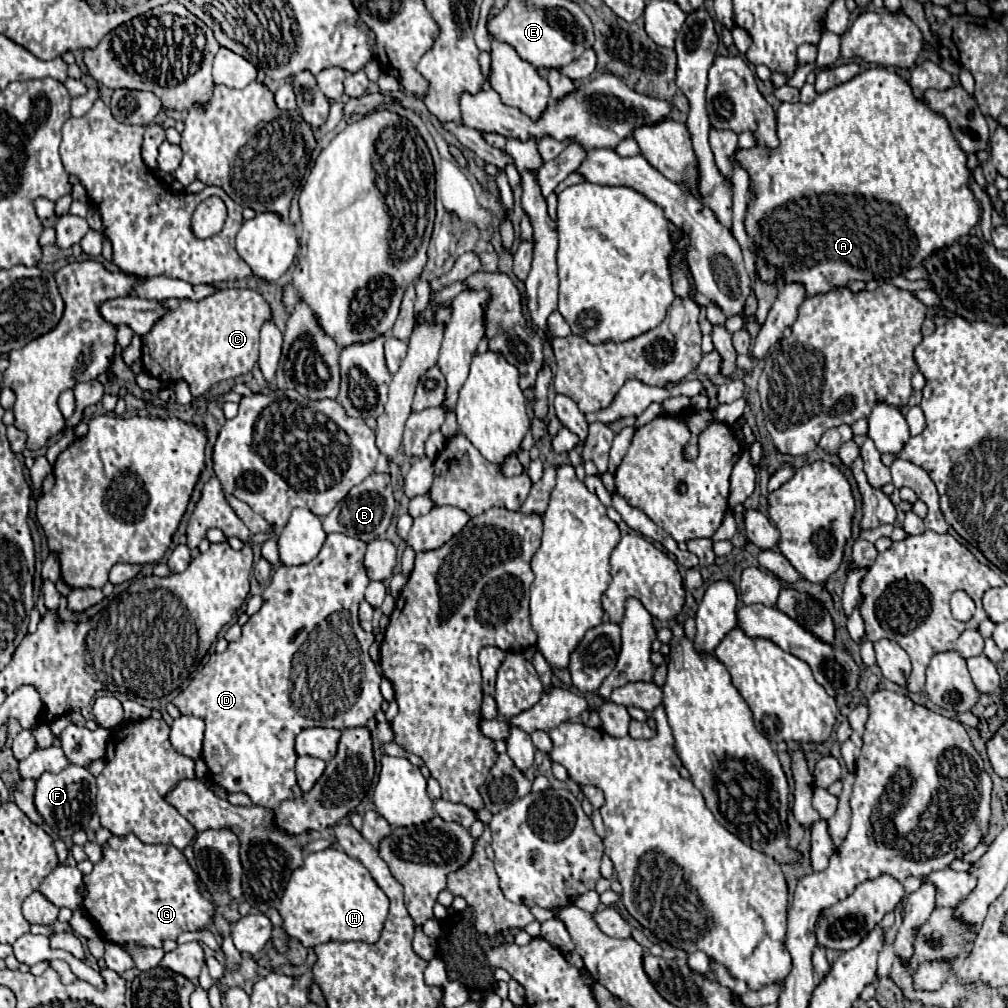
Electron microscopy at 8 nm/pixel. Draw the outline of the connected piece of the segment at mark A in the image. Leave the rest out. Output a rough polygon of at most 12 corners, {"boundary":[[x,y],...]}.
{"boundary":[[872,67],[734,153],[810,295],[980,221],[944,115]]}

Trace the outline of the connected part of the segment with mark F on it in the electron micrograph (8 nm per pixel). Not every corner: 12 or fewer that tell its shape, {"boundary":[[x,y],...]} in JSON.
{"boundary":[[68,765],[36,781],[34,805],[64,839],[86,831],[96,779]]}

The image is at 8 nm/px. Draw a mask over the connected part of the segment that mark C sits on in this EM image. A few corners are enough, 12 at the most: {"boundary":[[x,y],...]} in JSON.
{"boundary":[[222,289],[166,299],[142,365],[202,397],[258,361],[270,309]]}

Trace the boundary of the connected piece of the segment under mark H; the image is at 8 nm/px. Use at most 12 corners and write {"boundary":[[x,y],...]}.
{"boundary":[[340,847],[292,871],[278,913],[308,949],[374,943],[388,897]]}

